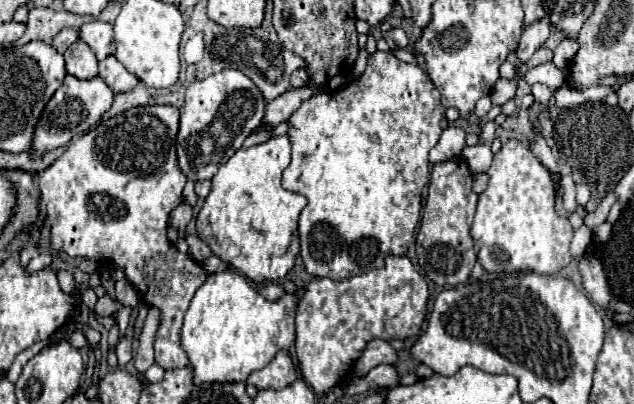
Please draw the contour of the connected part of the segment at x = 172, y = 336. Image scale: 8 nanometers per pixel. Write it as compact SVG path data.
M138 106L138 108L132 108L128 112L122 112L106 122L100 122L94 130L90 130L88 134L76 138L68 148L66 152L54 162L50 164L42 174L40 174L40 192L42 192L42 202L46 204L46 214L48 214L48 222L52 226L52 250L60 252L64 250L68 256L84 256L84 258L92 258L92 260L100 260L104 262L106 266L114 264L114 266L120 266L124 268L126 272L126 278L132 282L132 286L142 294L142 300L146 304L152 304L152 306L158 306L160 312L162 312L162 320L160 320L160 328L158 328L158 334L156 334L156 342L154 342L154 352L156 352L156 364L162 364L164 370L170 370L170 368L182 368L182 366L188 366L188 360L186 360L186 354L182 352L182 346L180 346L180 328L182 328L182 316L196 292L198 286L204 284L206 280L206 270L202 268L202 264L198 264L194 258L190 258L190 254L182 254L178 252L166 238L166 228L168 228L168 214L170 210L174 210L184 198L182 198L182 188L186 184L186 176L182 176L182 170L178 168L178 160L176 160L176 134L178 134L178 120L180 120L180 112L178 108L174 106Z

